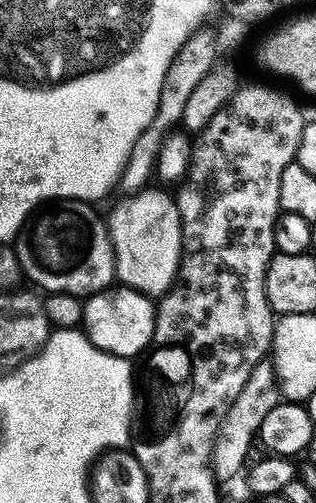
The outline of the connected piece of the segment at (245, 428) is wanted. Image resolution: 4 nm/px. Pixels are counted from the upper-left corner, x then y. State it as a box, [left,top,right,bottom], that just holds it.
[212,360,281,483]

